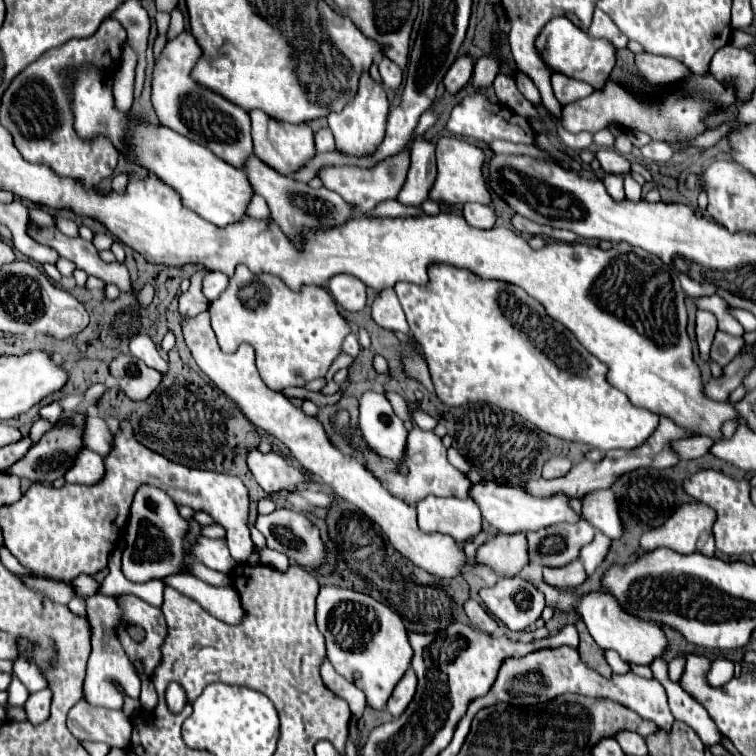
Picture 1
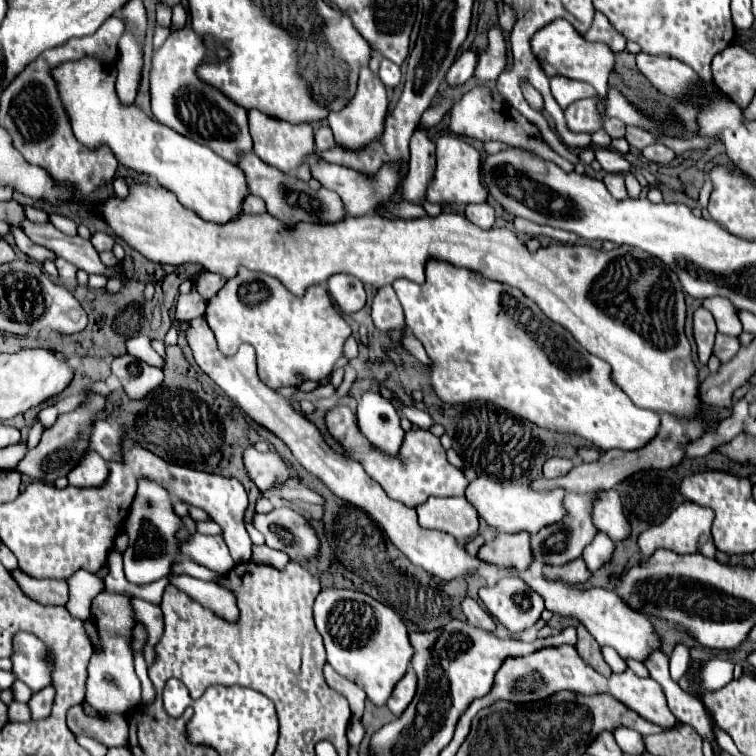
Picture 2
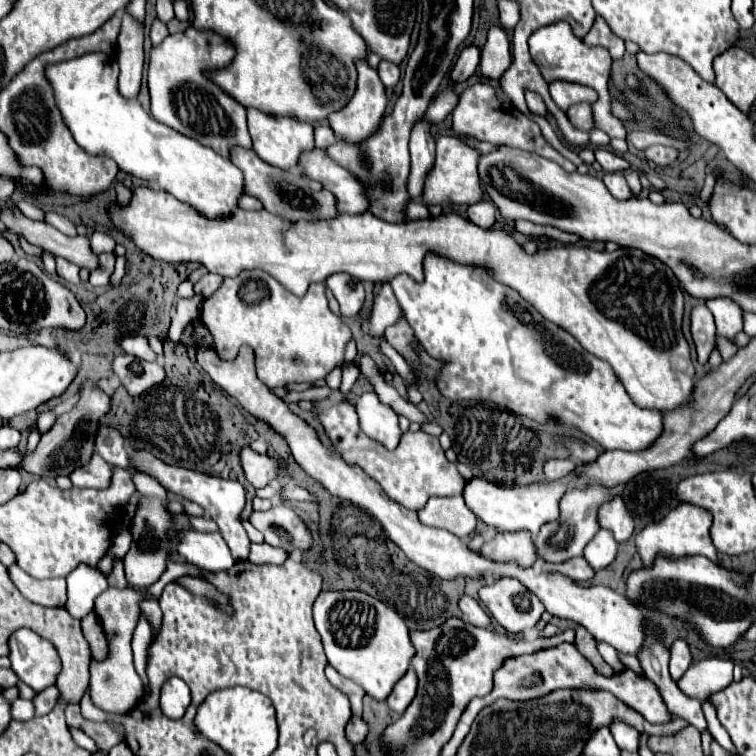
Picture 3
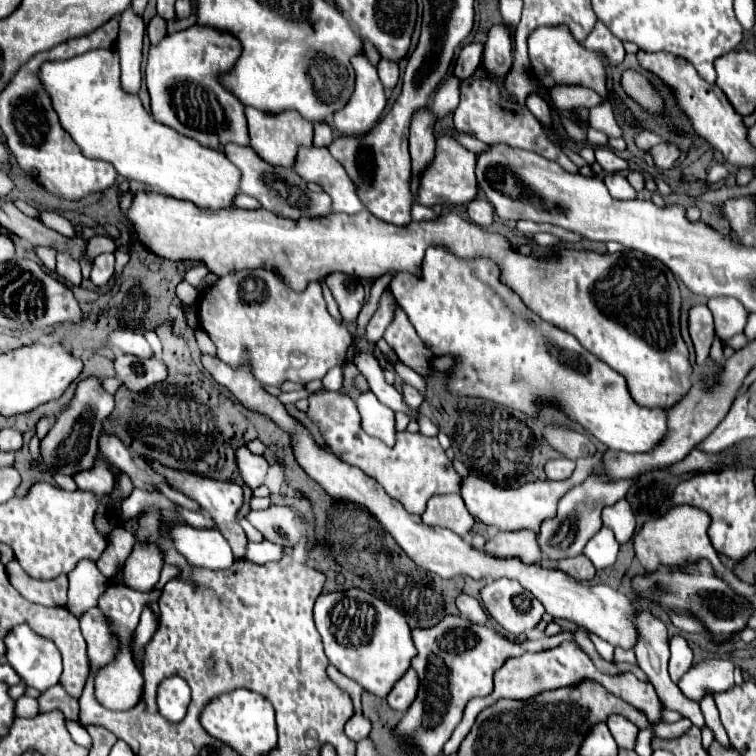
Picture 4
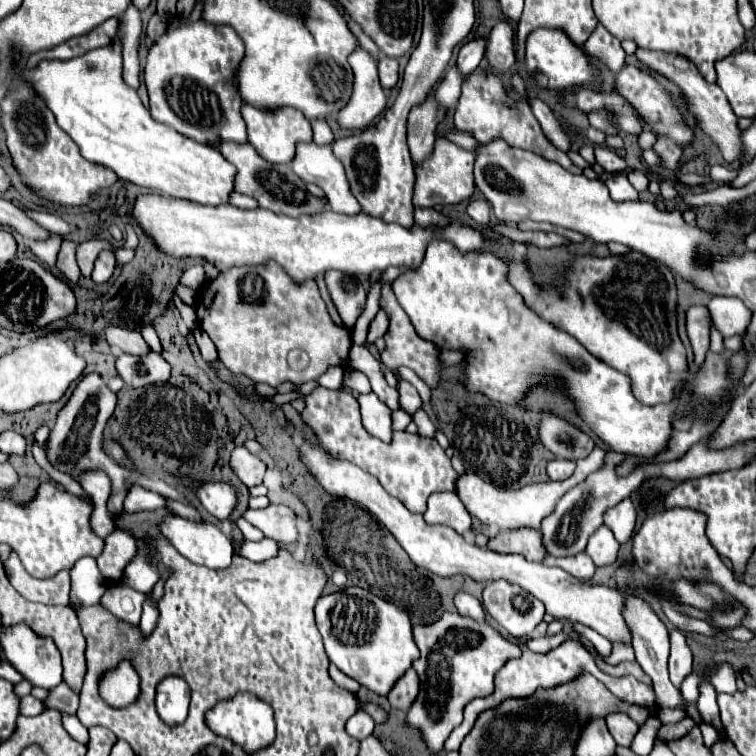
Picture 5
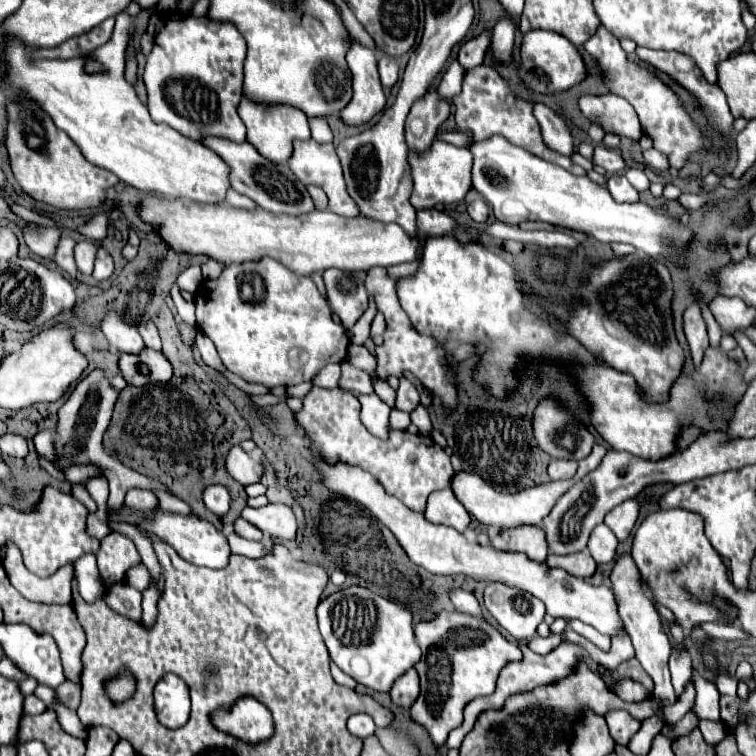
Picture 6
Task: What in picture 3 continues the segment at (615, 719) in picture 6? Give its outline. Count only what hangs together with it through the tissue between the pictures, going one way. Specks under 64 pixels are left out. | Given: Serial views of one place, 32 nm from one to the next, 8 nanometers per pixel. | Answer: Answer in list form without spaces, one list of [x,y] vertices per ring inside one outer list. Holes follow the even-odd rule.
[[[620,722],[612,724],[610,732],[612,732],[616,744],[622,750],[626,750],[626,752],[638,752],[638,748],[640,748],[640,732],[636,732],[634,728],[628,728],[628,724],[620,724]]]

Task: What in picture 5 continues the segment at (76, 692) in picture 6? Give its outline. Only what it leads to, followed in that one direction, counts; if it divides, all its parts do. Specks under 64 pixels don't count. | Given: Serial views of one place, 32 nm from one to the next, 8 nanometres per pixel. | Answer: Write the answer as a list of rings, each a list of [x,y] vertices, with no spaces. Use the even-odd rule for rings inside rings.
[[[56,686],[52,690],[48,690],[48,696],[44,702],[44,708],[56,709],[66,712],[66,714],[76,714],[78,710],[78,696],[70,692],[68,686]]]

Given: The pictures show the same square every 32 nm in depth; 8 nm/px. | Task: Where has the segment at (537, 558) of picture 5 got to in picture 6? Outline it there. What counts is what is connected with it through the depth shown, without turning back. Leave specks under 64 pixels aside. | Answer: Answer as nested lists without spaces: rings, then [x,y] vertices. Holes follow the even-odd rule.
[[[532,526],[508,528],[502,530],[496,538],[492,538],[490,544],[502,552],[522,552],[536,562],[544,562],[548,556],[548,546],[544,544],[542,528],[532,528]]]

